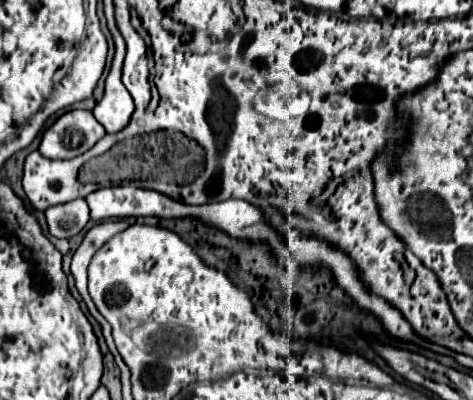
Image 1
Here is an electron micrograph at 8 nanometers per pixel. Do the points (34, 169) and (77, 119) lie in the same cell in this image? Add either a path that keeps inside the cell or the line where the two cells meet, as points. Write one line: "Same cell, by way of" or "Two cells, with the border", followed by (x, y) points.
Two cells, with the border (38, 150), (43, 157), (57, 160), (74, 159), (77, 155), (82, 155), (91, 149)

